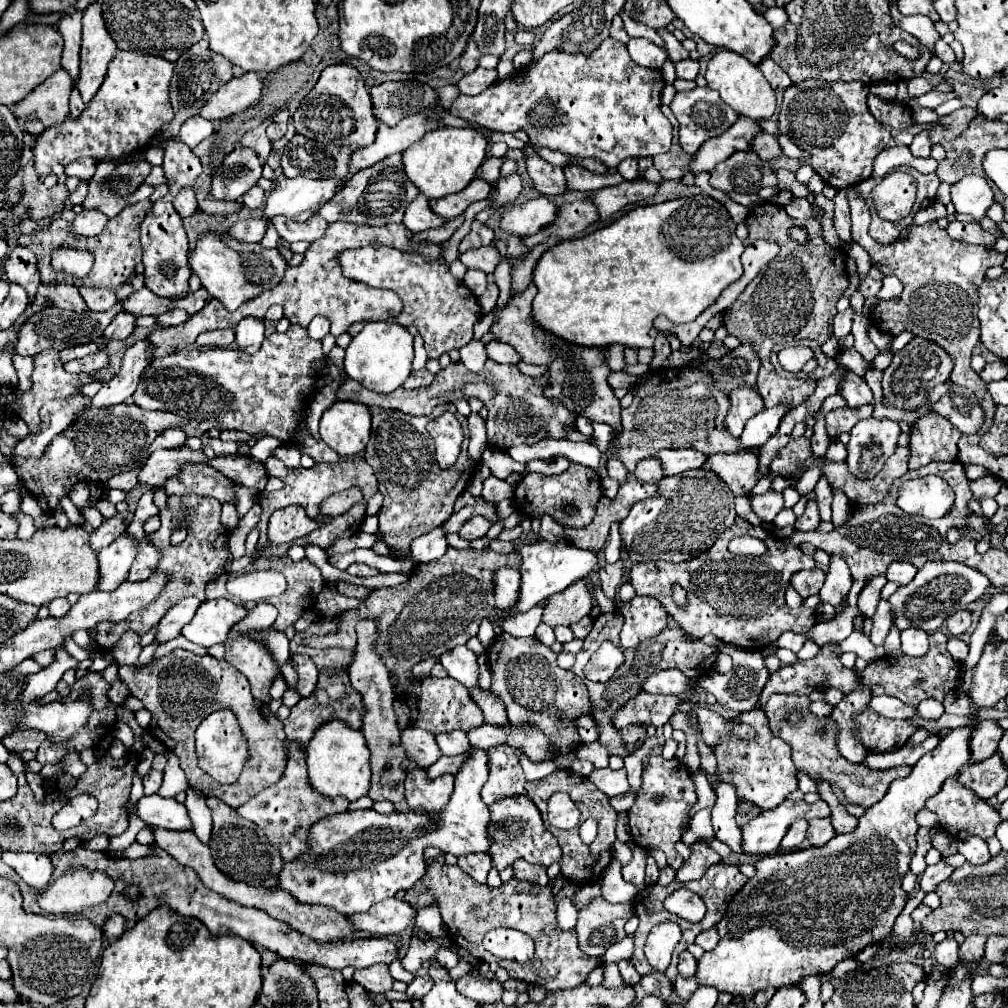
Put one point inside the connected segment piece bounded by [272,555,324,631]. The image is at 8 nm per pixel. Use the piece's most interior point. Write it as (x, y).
(304, 580)

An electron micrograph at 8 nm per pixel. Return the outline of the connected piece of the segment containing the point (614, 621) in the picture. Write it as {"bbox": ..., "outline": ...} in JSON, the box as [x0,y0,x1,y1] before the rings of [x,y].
{"bbox":[572,611,624,677],"outline":[[[618,611],[604,613],[604,615],[600,615],[600,617],[594,621],[594,627],[592,627],[590,635],[584,639],[584,645],[582,645],[580,653],[576,655],[576,663],[572,665],[572,671],[574,671],[578,677],[584,677],[582,669],[584,669],[584,665],[590,661],[592,653],[596,651],[596,647],[598,647],[602,641],[612,641],[614,645],[620,643],[620,641],[618,641],[618,635],[620,635],[622,623],[624,623],[624,617],[622,617]]]}

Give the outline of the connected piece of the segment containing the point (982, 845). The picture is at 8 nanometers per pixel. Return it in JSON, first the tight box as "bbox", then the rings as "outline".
{"bbox":[956,837,990,865],"outline":[[[968,837],[964,841],[958,841],[956,847],[958,847],[958,853],[962,853],[966,857],[966,861],[972,865],[984,865],[990,861],[988,845],[980,837]]]}

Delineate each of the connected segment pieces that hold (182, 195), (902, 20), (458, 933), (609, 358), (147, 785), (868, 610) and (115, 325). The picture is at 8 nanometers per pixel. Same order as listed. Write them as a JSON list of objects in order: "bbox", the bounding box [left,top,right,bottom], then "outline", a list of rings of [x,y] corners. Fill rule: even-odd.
[{"bbox":[174,187,198,217],"outline":[[[192,187],[180,189],[178,197],[174,199],[174,209],[180,213],[180,217],[190,217],[198,209],[198,203],[196,203]]]},{"bbox":[890,1,940,51],"outline":[[[896,1],[890,3],[890,15],[892,15],[892,21],[894,21],[900,29],[908,31],[908,33],[914,35],[922,45],[928,45],[928,49],[934,51],[934,43],[936,43],[936,39],[940,39],[940,35],[936,33],[934,23],[932,23],[928,17],[922,17],[922,15],[920,15],[920,17],[906,17],[906,15],[902,15],[902,13],[896,9]]]},{"bbox":[404,863,602,991],"outline":[[[432,863],[426,875],[412,889],[406,891],[404,899],[416,909],[438,903],[438,909],[442,913],[442,919],[448,927],[448,935],[454,941],[454,945],[470,951],[470,955],[474,955],[478,961],[498,963],[508,971],[512,979],[520,979],[532,985],[542,985],[546,991],[576,987],[584,983],[596,967],[602,965],[600,957],[594,959],[580,951],[574,929],[564,931],[558,927],[556,899],[550,887],[538,887],[526,881],[512,879],[496,889],[490,889],[488,885],[480,885],[472,881],[472,877],[468,877],[458,865],[450,867],[444,863]],[[492,927],[512,927],[528,933],[536,943],[534,959],[526,963],[516,963],[516,961],[492,957],[492,953],[488,953],[482,945],[486,931],[490,931]]]},{"bbox":[606,344,625,371],"outline":[[[612,344],[606,349],[606,363],[613,371],[623,371],[625,367],[624,360],[625,346],[621,344]]]},{"bbox":[142,769,162,795],"outline":[[[152,769],[152,771],[142,779],[142,785],[144,785],[144,795],[154,795],[154,793],[158,793],[158,789],[160,789],[160,785],[162,785],[162,773]]]},{"bbox":[858,575,888,617],"outline":[[[880,575],[880,577],[874,577],[864,589],[862,589],[862,593],[860,593],[860,597],[858,597],[858,609],[862,611],[862,615],[864,617],[872,617],[874,615],[874,611],[876,611],[876,605],[878,605],[878,601],[880,601],[880,591],[882,591],[882,587],[888,583],[888,579],[884,577],[884,575]]]},{"bbox":[104,313,136,341],"outline":[[[118,313],[114,317],[114,321],[104,329],[104,337],[106,339],[120,339],[120,341],[124,341],[134,331],[134,323],[136,323],[134,315]]]}]

